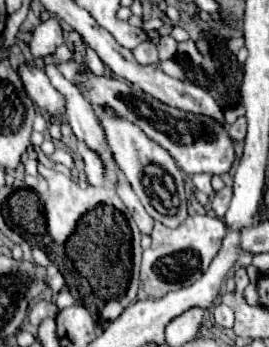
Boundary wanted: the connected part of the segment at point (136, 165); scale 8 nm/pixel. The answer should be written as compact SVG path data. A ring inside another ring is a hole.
M98 109L98 115L100 115L100 123L102 123L102 127L104 127L108 145L110 145L110 149L112 149L114 161L118 163L120 171L122 171L122 173L126 175L126 179L130 181L134 193L140 197L140 201L142 201L142 205L146 207L146 211L150 213L150 217L156 219L156 221L160 221L160 223L166 225L166 227L180 227L180 225L184 223L184 219L188 217L188 201L186 201L186 193L184 193L184 175L182 175L182 171L178 169L176 161L168 155L166 149L160 149L160 145L156 145L154 141L148 141L148 137L144 137L144 133L140 133L140 129L136 129L136 125L132 125L130 121L126 121L124 125L118 125L118 127L116 127L116 121L124 121L124 119L112 119L106 109ZM150 163L152 163L152 165L158 165L164 173L172 175L172 179L174 179L174 183L176 183L176 191L178 191L178 195L180 195L178 213L182 213L182 215L162 215L162 213L158 213L158 211L152 207L150 197L146 195L144 185L142 185L142 169L144 169L146 165L150 165Z

